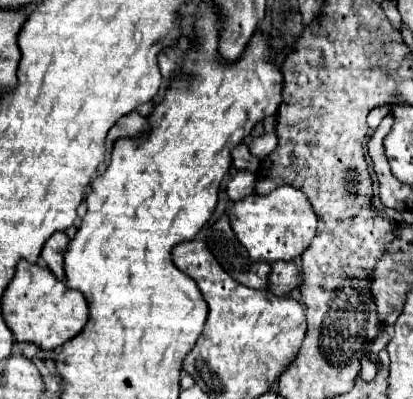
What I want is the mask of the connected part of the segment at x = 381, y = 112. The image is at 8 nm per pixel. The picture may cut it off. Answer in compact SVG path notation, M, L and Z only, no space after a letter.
M376 107L376 109L372 109L370 115L368 115L368 125L370 125L372 129L376 129L376 127L380 125L382 117L388 115L388 113L390 113L390 107Z

